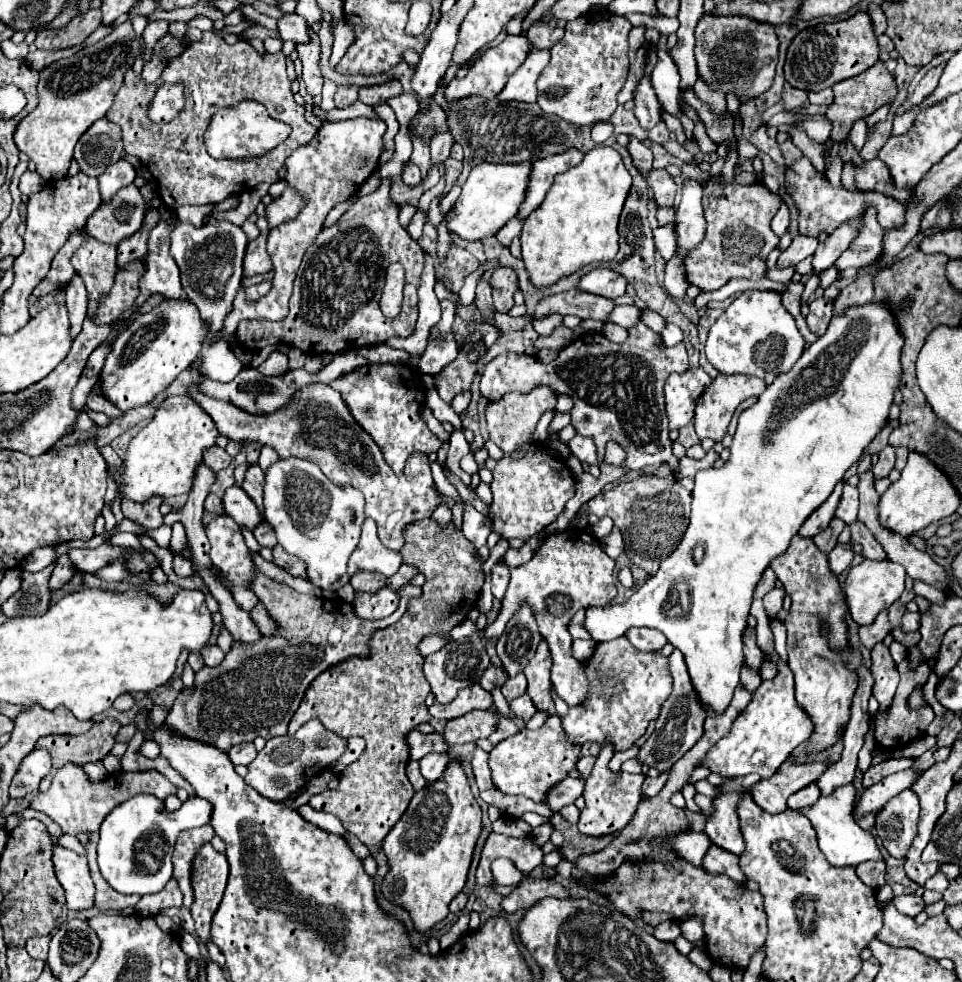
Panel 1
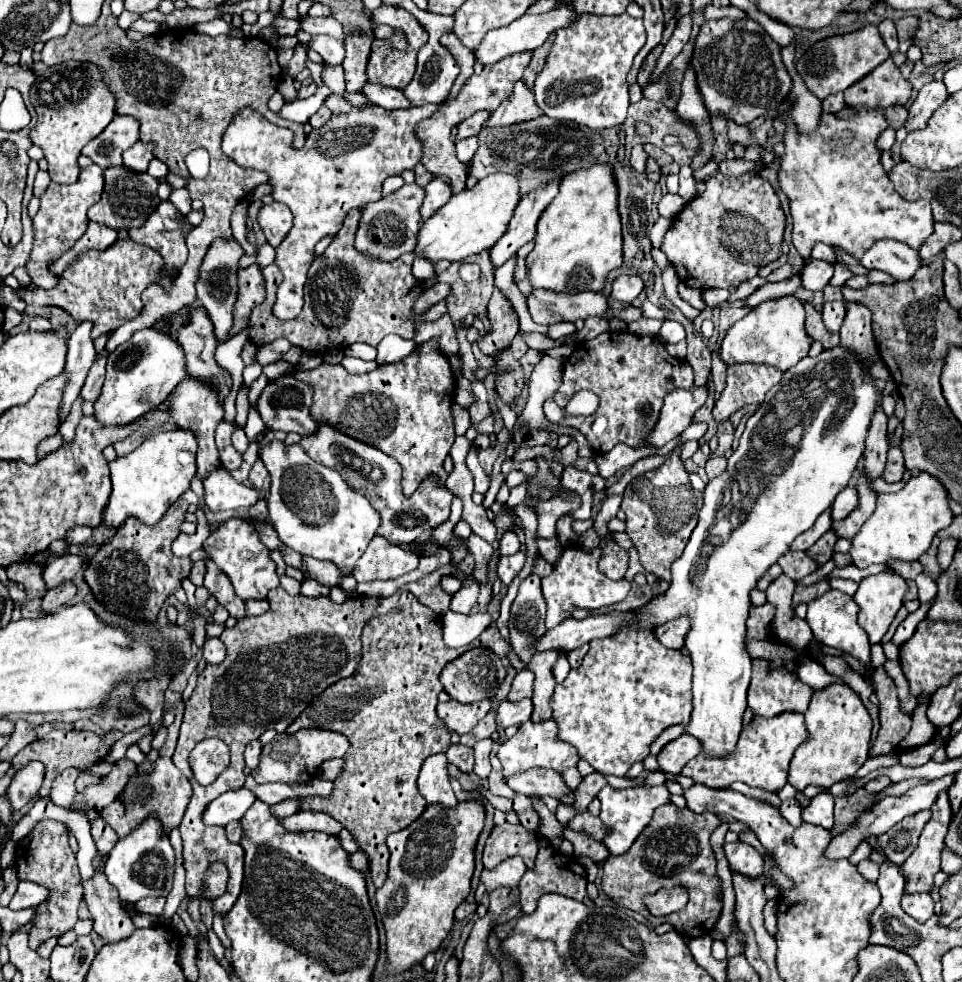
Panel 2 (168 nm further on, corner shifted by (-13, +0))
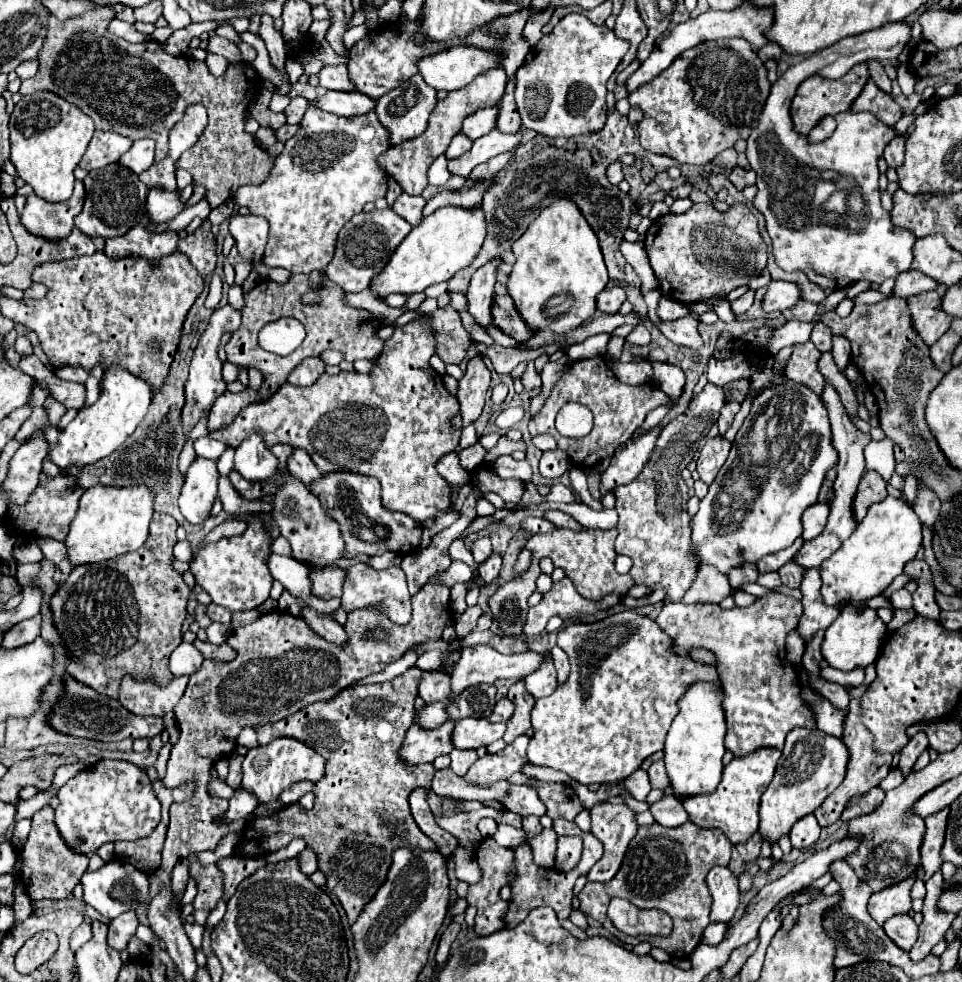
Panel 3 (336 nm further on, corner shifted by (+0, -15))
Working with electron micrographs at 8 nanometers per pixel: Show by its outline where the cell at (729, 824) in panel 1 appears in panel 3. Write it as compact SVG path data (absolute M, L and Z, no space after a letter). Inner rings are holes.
M716 866L710 870L706 882L712 894L710 922L730 922L740 904L738 878L728 868Z

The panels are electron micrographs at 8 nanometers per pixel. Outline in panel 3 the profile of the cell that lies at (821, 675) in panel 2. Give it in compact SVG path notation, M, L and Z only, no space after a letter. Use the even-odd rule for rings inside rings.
M804 686L804 692L806 700L810 704L814 704L814 708L818 708L818 720L816 720L816 726L818 730L834 736L834 738L840 738L842 736L842 720L846 718L846 712L834 712L834 708L830 708L830 704L826 704L826 700L818 694L814 694L810 688Z

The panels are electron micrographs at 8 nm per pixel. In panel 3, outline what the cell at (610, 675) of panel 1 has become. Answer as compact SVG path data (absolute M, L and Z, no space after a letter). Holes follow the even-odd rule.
M624 610L592 624L564 626L558 630L556 644L568 654L570 676L550 696L536 700L532 708L534 736L528 744L528 760L536 766L562 770L586 786L626 780L648 756L662 750L662 740L678 714L678 700L686 688L698 680L720 684L716 666L676 654L672 638L654 620L634 610Z

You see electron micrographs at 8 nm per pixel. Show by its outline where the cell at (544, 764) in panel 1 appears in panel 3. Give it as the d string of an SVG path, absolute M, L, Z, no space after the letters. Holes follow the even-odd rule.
M518 736L518 740L514 740L502 752L478 758L464 774L464 780L472 784L494 784L498 780L506 780L510 774L520 772L526 764L526 746L528 736Z

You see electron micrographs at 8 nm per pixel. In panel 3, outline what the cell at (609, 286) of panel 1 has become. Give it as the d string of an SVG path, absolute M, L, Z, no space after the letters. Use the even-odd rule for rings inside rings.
M620 286L606 288L606 290L602 290L602 292L596 296L598 310L604 312L604 314L616 314L624 300L626 300L626 292L624 292L624 288L620 288Z

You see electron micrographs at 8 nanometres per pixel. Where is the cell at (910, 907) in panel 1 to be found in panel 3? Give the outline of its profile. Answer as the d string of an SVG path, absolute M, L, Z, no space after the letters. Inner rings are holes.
M908 914L892 916L884 924L884 932L898 948L908 952L914 946L914 940L916 940L916 934L918 934L918 926L912 920L912 916L908 916Z

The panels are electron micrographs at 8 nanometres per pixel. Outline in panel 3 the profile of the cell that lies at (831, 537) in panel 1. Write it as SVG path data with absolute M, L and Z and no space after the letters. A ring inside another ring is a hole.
M788 562L778 570L782 584L788 588L798 588L798 584L802 582L802 572L804 570L798 568L798 564L794 564L794 562Z

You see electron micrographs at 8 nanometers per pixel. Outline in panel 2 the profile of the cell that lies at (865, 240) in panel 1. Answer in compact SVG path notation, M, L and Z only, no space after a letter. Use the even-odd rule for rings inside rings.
M879 239L863 255L861 263L867 269L879 269L893 279L911 279L921 267L921 257L909 245L903 245L895 239Z

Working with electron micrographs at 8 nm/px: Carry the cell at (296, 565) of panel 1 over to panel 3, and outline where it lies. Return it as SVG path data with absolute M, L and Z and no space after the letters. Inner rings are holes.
M316 568L310 572L314 594L322 600L340 598L342 596L342 584L346 578L346 570L342 568Z

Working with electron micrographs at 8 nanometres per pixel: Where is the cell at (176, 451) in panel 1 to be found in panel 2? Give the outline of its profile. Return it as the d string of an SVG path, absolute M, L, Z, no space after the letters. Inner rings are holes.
M177 427L147 437L147 441L143 441L133 453L111 461L109 469L113 491L111 501L107 503L107 511L103 515L103 523L121 527L123 521L131 515L139 517L139 521L145 521L147 525L157 523L163 517L163 513L191 487L191 479L197 473L195 453L195 433Z

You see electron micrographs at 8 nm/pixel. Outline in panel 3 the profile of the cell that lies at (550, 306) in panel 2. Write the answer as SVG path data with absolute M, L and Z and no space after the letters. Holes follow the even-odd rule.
M494 294L494 298L492 298L492 324L518 342L534 336L530 332L530 328L526 328L526 324L522 324L522 318L518 316L518 312L514 312L514 302L510 300L508 294L502 294L502 296Z

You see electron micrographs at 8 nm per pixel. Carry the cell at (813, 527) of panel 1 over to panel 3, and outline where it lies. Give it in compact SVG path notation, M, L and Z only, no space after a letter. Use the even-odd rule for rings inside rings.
M798 538L790 548L784 548L784 550L780 550L780 552L776 552L776 554L770 554L770 556L764 556L764 558L760 558L758 562L756 562L756 570L760 572L760 574L764 574L764 572L776 572L780 566L784 566L786 562L790 562L792 558L794 558L794 554L802 548L802 538Z

